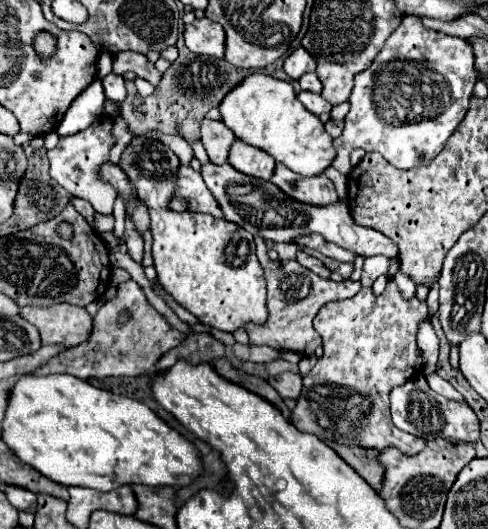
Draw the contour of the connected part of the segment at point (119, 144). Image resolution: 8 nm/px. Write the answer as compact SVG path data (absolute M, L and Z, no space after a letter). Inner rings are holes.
M118 116L114 120L114 126L112 131L113 136L116 138L116 143L110 149L110 161L118 165L120 161L120 153L132 142L135 135L130 131L130 128L126 122Z

